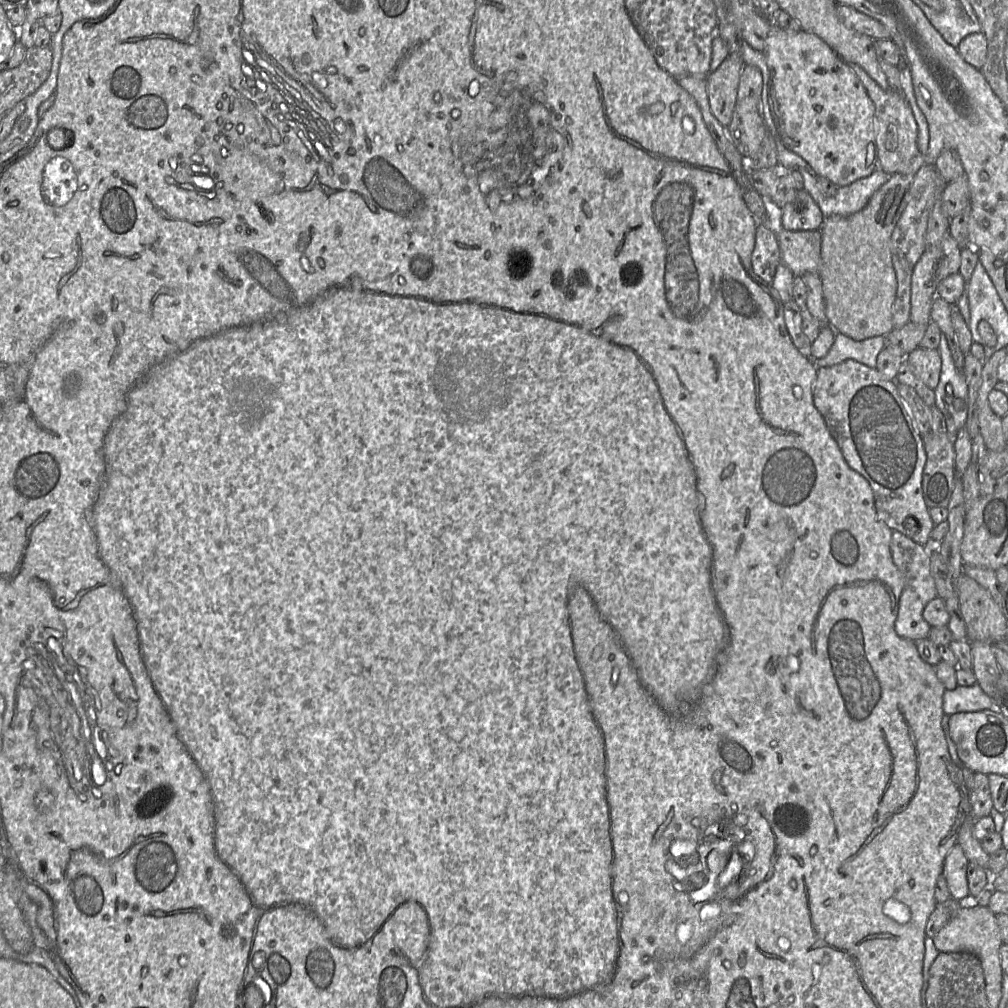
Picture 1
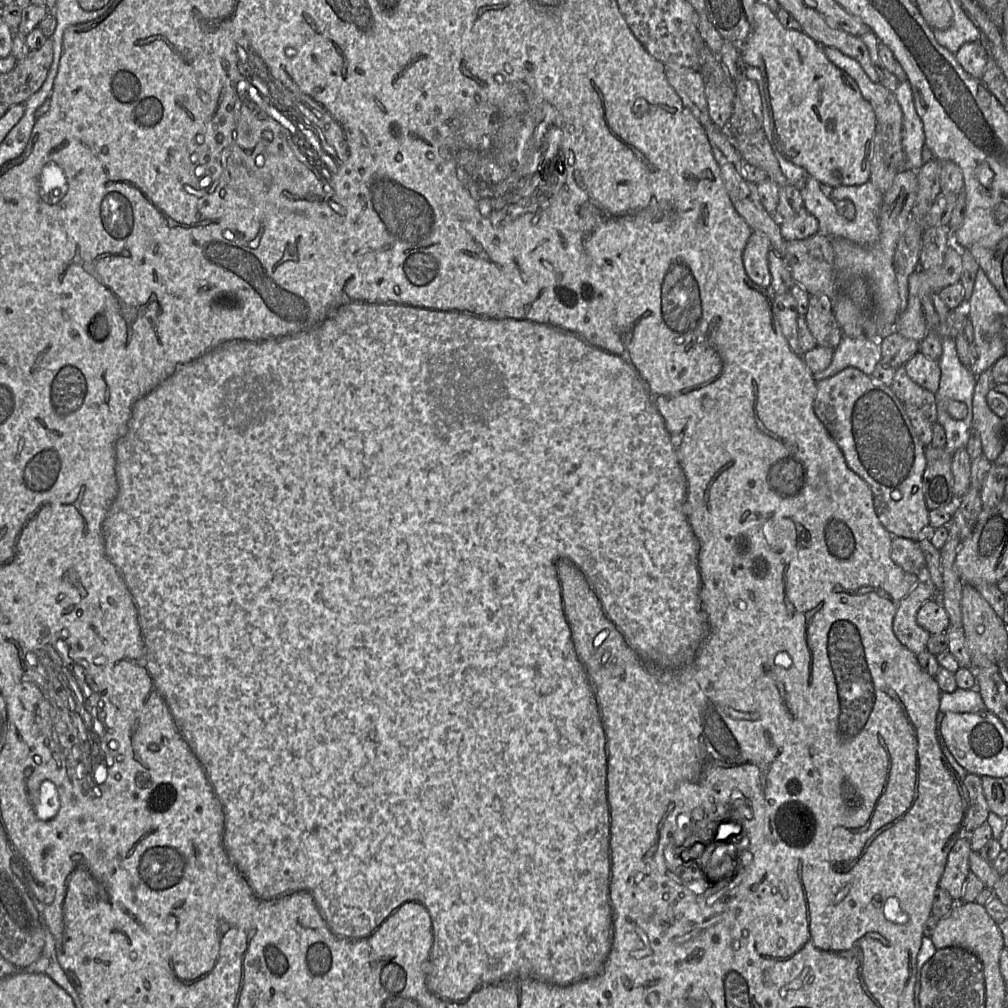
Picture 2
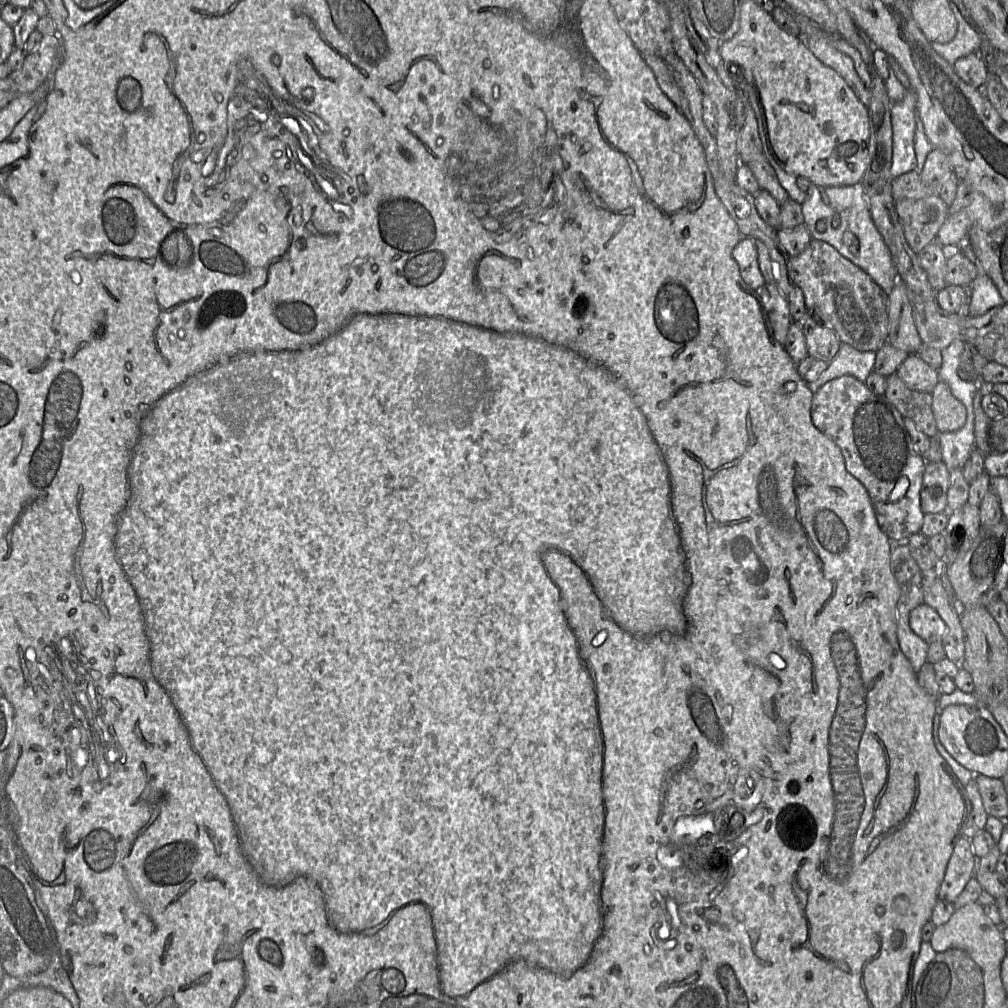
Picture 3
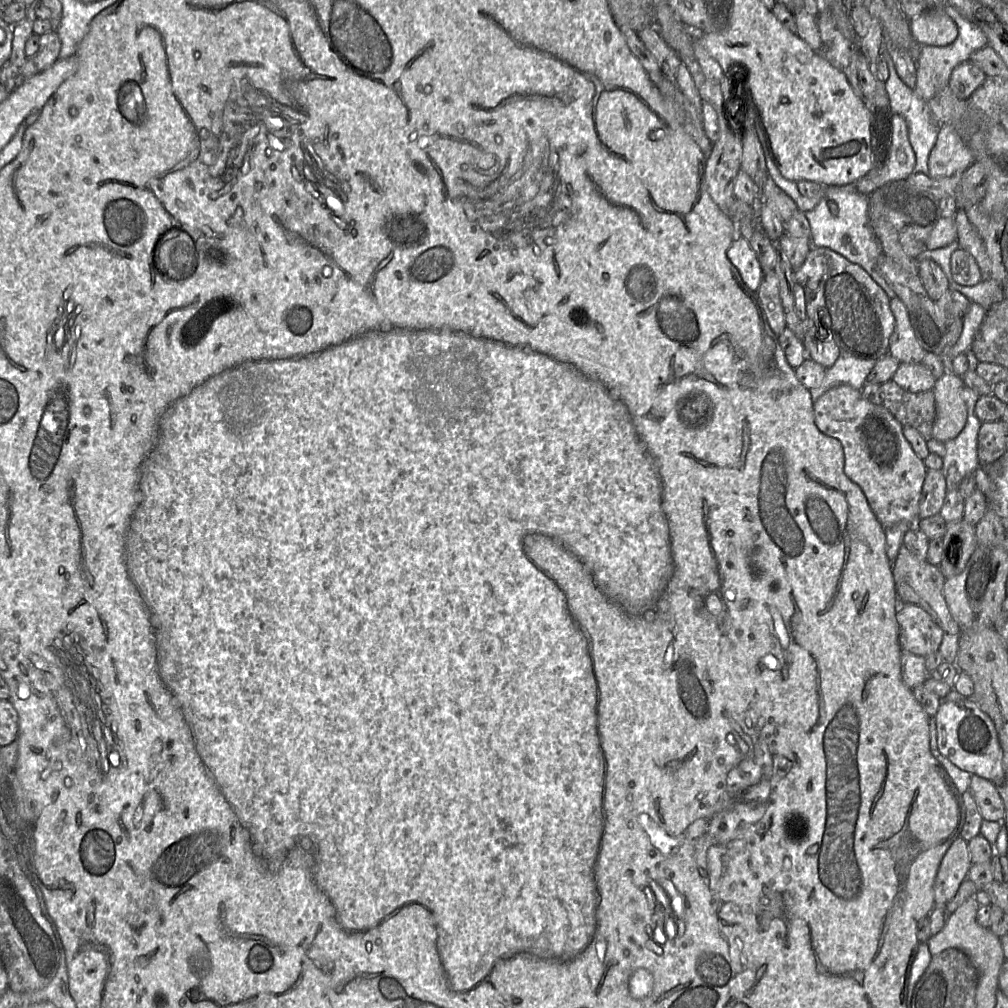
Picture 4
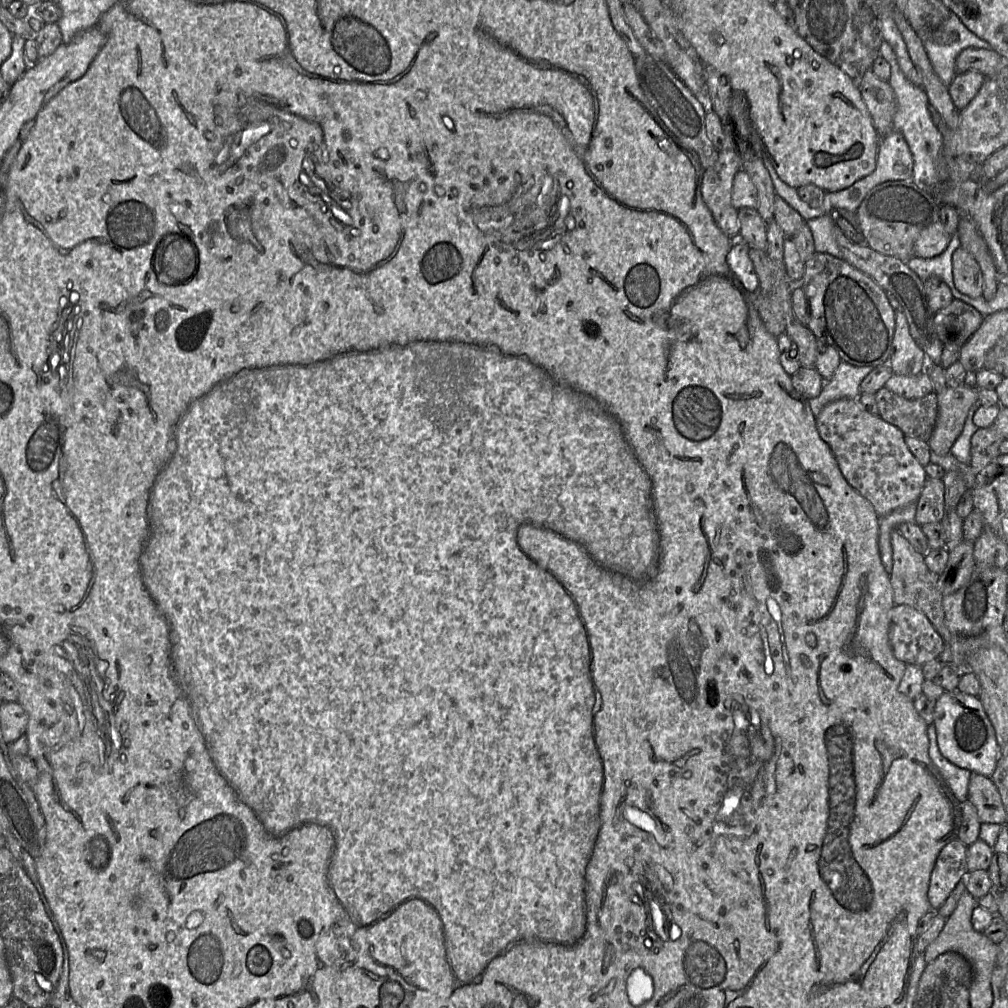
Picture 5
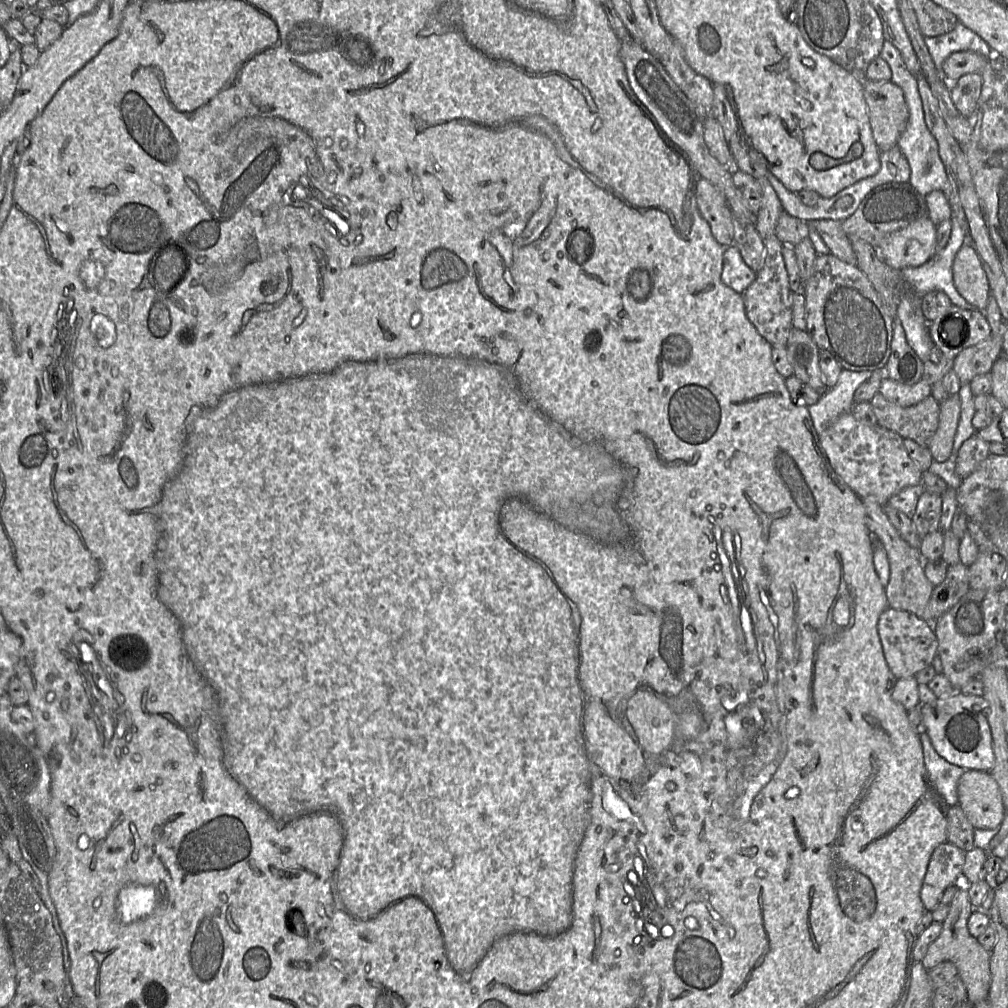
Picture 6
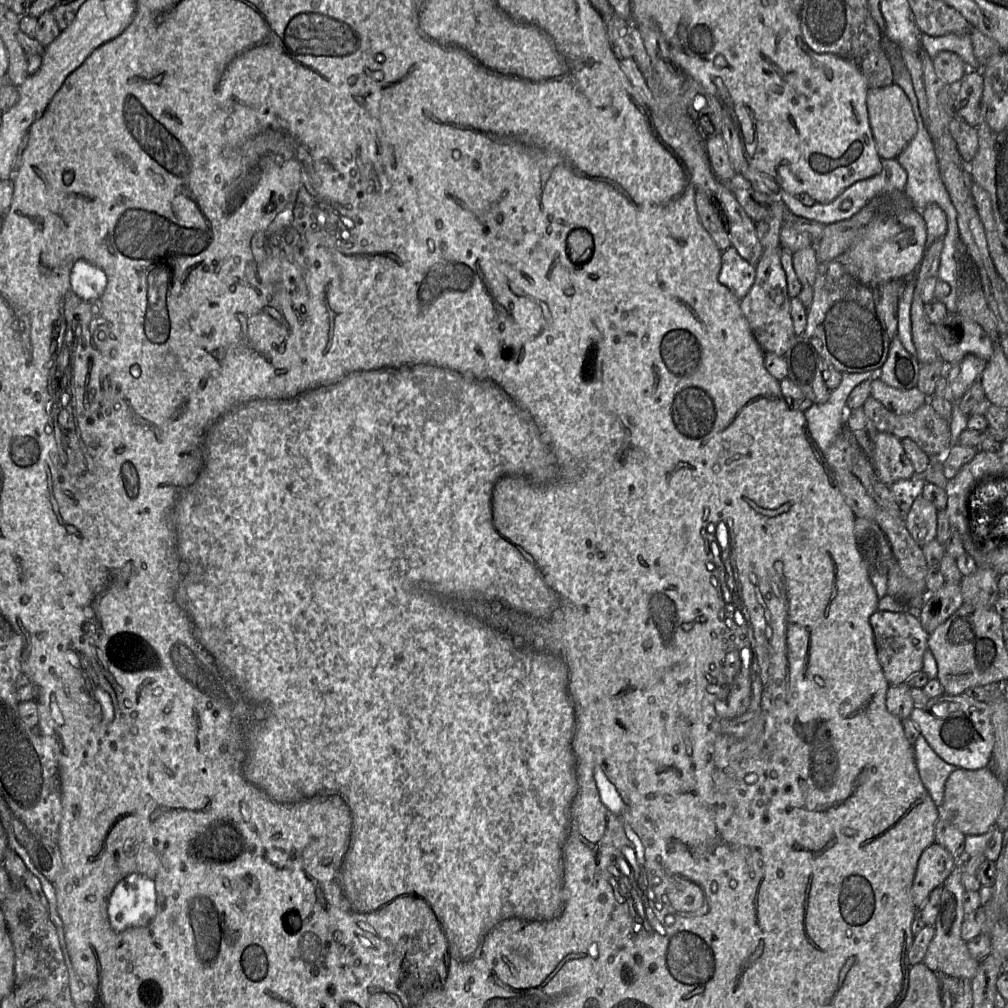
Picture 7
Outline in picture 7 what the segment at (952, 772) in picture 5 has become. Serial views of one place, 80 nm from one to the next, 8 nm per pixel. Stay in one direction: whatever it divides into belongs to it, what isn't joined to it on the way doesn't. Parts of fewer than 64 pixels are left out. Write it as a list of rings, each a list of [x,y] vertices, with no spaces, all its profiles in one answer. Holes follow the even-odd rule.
[[[922,734],[914,744],[914,754],[921,781],[935,805],[940,807],[943,802],[946,780],[957,767],[941,759]]]

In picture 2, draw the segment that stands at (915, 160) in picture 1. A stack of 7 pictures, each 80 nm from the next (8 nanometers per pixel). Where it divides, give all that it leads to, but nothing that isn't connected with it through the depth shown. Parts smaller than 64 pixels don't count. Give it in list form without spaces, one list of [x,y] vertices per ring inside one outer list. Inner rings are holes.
[[[824,46],[824,52],[828,59],[838,68],[846,72],[857,83],[862,96],[867,100],[876,116],[876,134],[880,137],[880,144],[884,153],[886,162],[893,168],[900,170],[905,161],[905,153],[902,147],[902,123],[903,113],[895,97],[895,93],[882,84],[873,82],[865,73],[861,65],[853,58],[843,54],[834,47]]]

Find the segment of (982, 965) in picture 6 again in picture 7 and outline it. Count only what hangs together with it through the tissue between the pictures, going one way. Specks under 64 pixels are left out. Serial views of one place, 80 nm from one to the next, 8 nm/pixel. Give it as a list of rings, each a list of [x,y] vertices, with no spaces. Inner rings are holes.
[[[964,856],[961,860],[957,860],[954,869],[942,884],[940,910],[934,924],[935,935],[928,946],[922,963],[936,974],[972,980],[977,973],[980,962],[971,956],[967,942],[961,937],[962,923],[966,918],[963,908],[965,889],[962,884],[962,870],[966,865],[966,859],[967,856]]]

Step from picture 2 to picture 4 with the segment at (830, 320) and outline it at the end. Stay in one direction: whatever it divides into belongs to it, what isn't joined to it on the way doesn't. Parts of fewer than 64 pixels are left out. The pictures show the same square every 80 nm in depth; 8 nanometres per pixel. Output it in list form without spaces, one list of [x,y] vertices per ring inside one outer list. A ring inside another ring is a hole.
[[[809,318],[805,321],[803,345],[807,358],[821,364],[825,369],[831,367],[840,355],[840,349],[825,329],[818,329]]]

